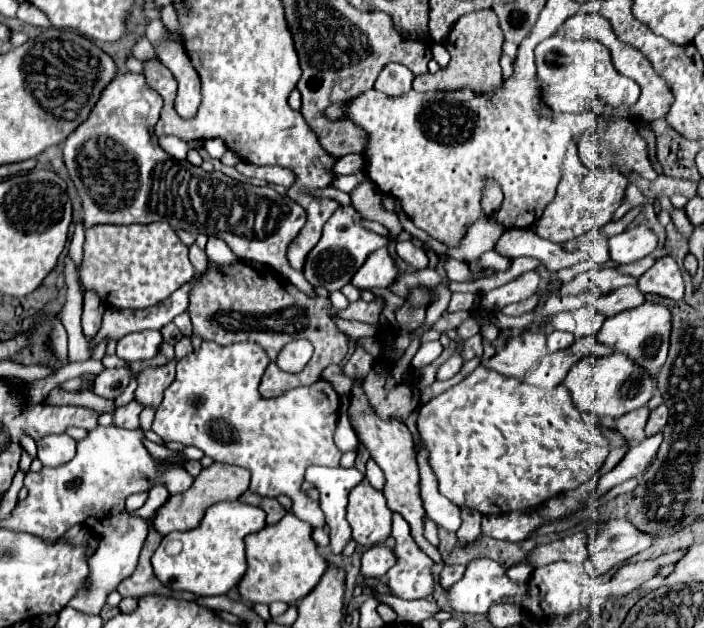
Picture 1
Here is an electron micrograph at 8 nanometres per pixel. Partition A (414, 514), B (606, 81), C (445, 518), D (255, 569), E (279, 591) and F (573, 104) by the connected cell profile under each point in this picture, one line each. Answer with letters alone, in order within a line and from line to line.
A
B F
C
D E

